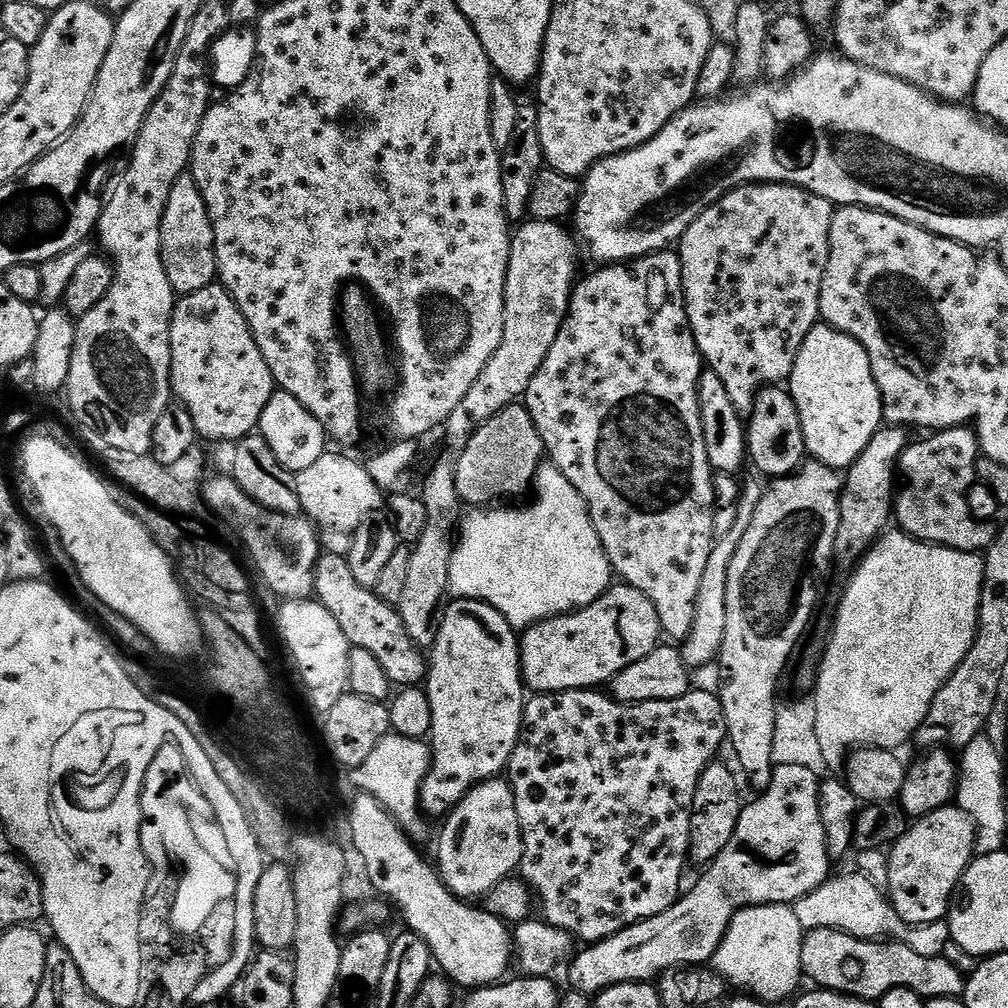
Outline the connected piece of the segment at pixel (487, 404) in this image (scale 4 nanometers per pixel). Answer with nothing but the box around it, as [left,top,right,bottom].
[442,219,578,454]

